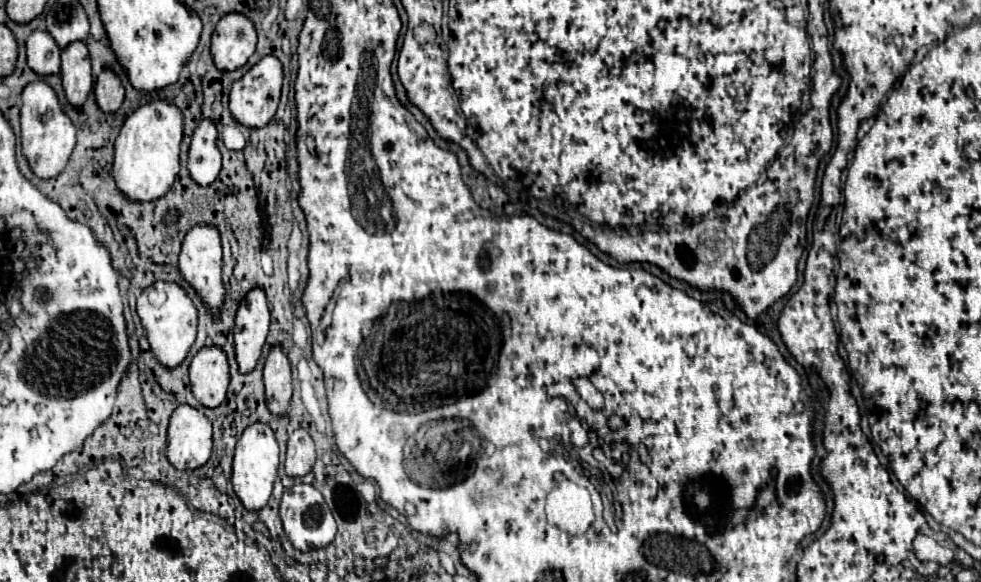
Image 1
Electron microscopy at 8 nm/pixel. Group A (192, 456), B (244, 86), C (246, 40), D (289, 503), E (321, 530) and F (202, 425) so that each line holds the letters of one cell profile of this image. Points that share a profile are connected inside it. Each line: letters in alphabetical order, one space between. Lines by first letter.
A F
B
C
D E

